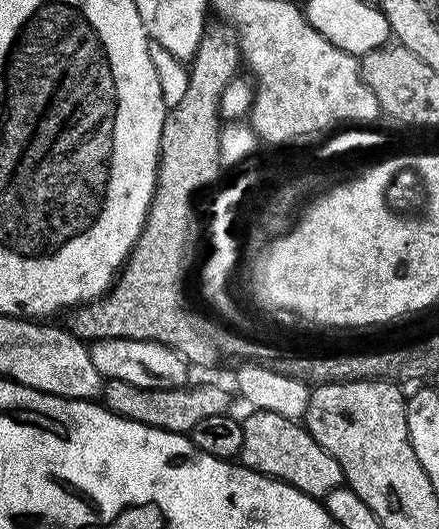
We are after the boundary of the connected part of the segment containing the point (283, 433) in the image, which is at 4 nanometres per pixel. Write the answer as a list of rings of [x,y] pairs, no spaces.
[[[253,409],[243,417],[241,426],[243,447],[239,461],[251,471],[274,477],[318,499],[325,498],[333,489],[342,488],[345,476],[339,463],[335,463],[319,443],[315,443],[300,420],[292,421],[283,415],[275,415],[275,411]]]

